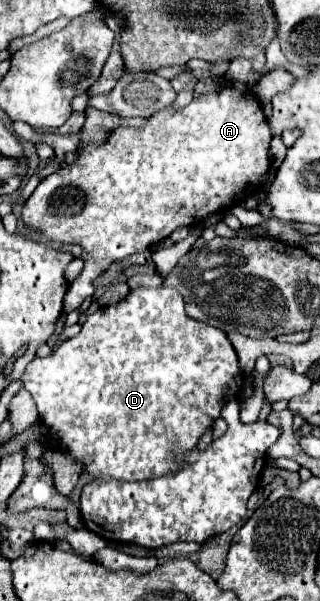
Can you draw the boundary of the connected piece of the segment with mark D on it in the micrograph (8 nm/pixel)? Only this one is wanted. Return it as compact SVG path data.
M161 286L157 290L151 288L137 288L129 290L127 298L123 298L117 304L103 306L95 314L91 314L85 324L81 326L81 332L75 338L65 340L53 354L47 358L35 358L19 378L23 388L33 396L37 408L39 408L39 422L49 428L49 432L57 438L59 448L67 454L71 454L79 464L83 466L83 472L89 472L93 480L151 480L159 476L169 476L177 472L189 452L197 446L201 434L213 426L213 422L221 416L223 406L227 404L227 392L231 386L233 390L239 390L243 384L243 374L237 362L237 354L227 338L227 334L219 328L207 326L203 322L197 322L185 314L183 308L183 296L175 288Z

